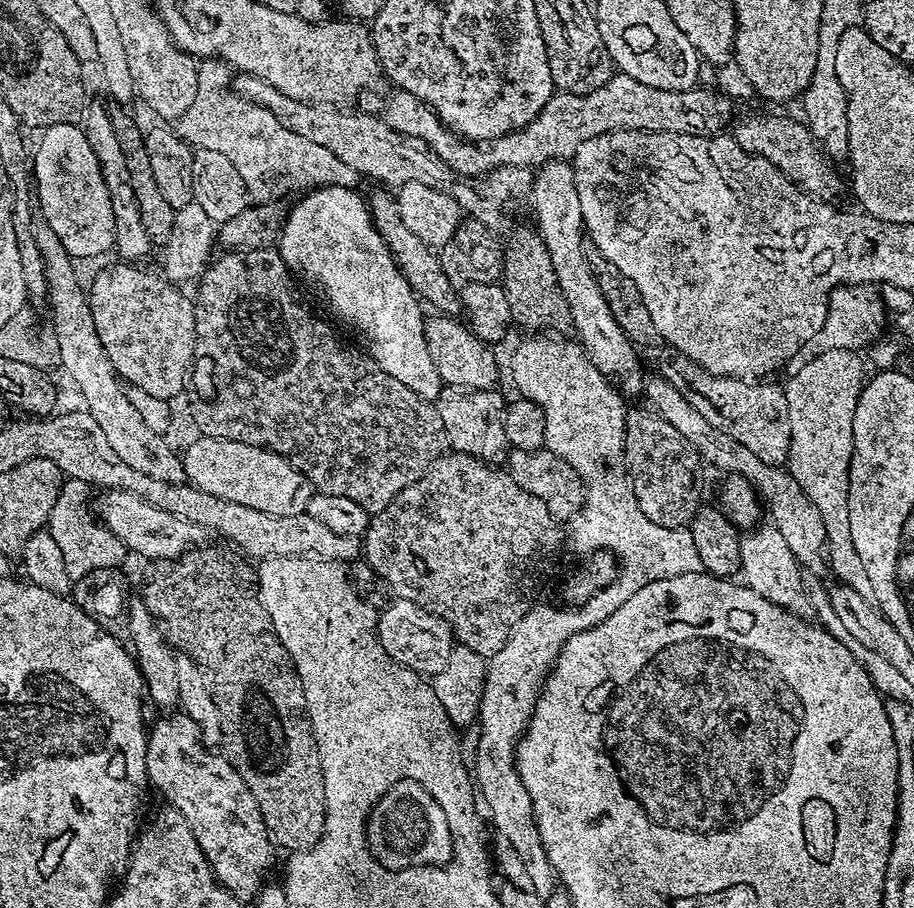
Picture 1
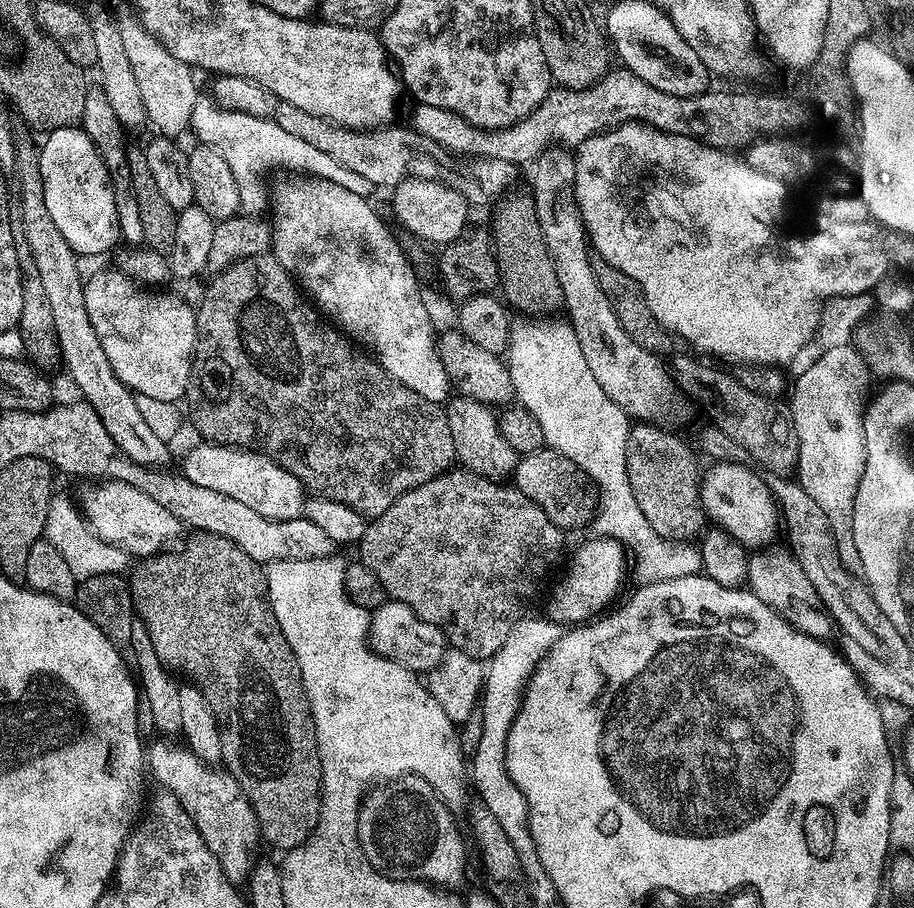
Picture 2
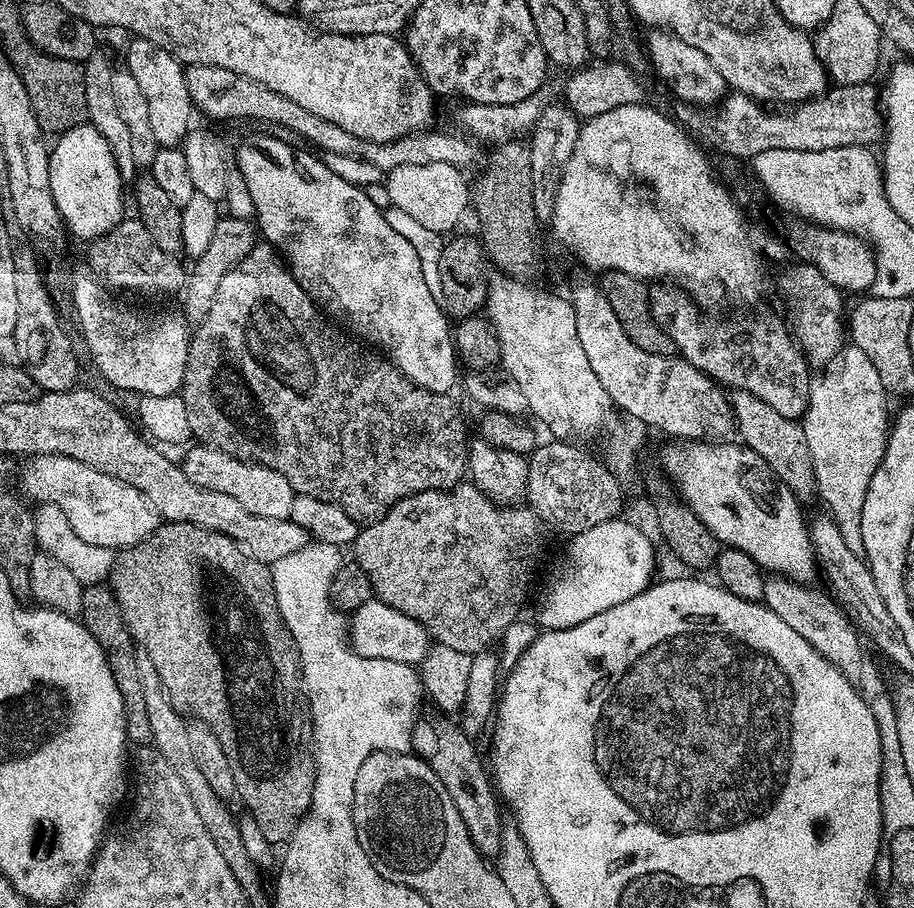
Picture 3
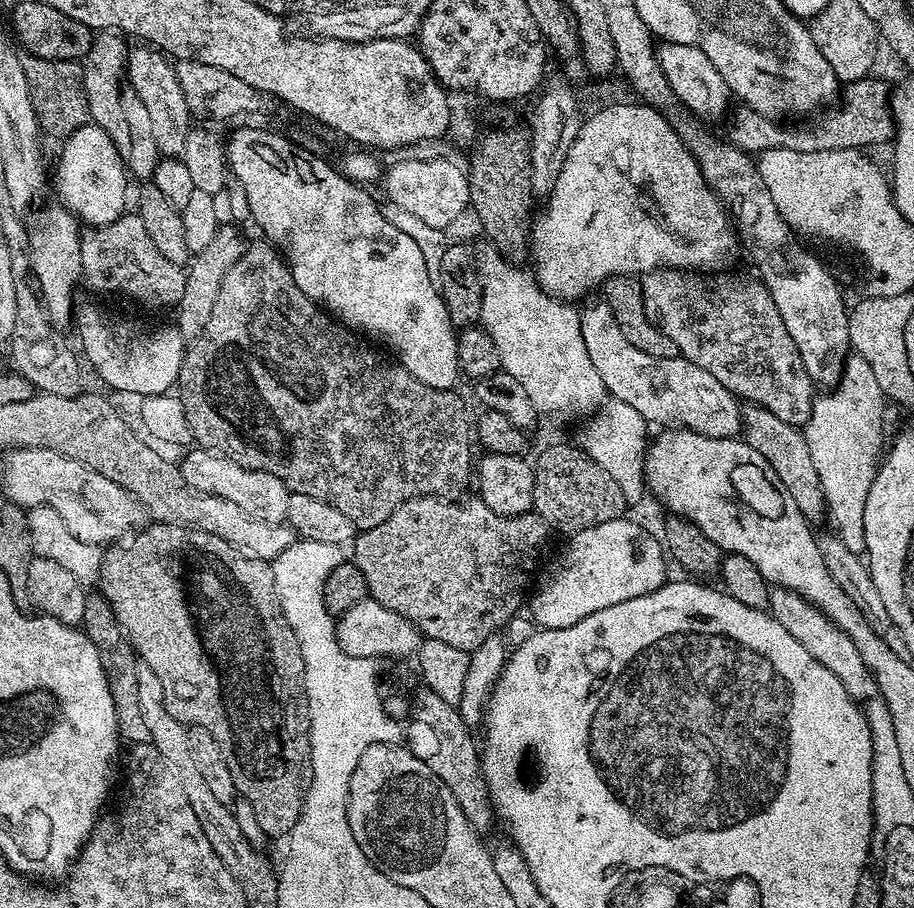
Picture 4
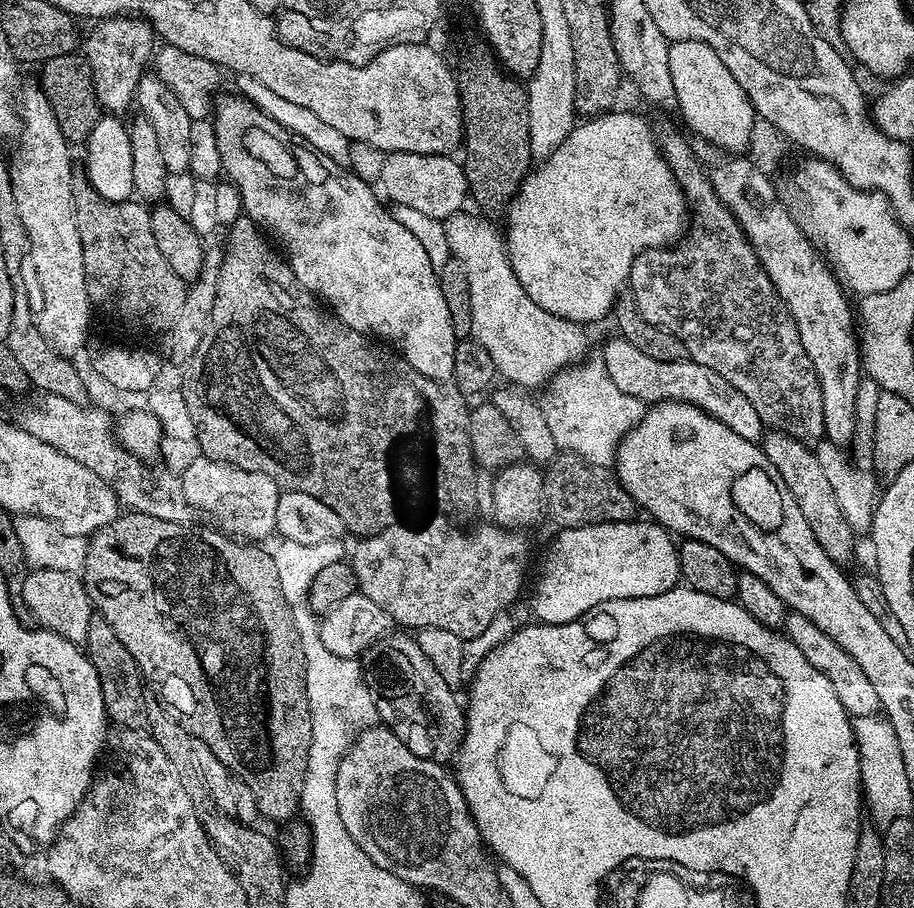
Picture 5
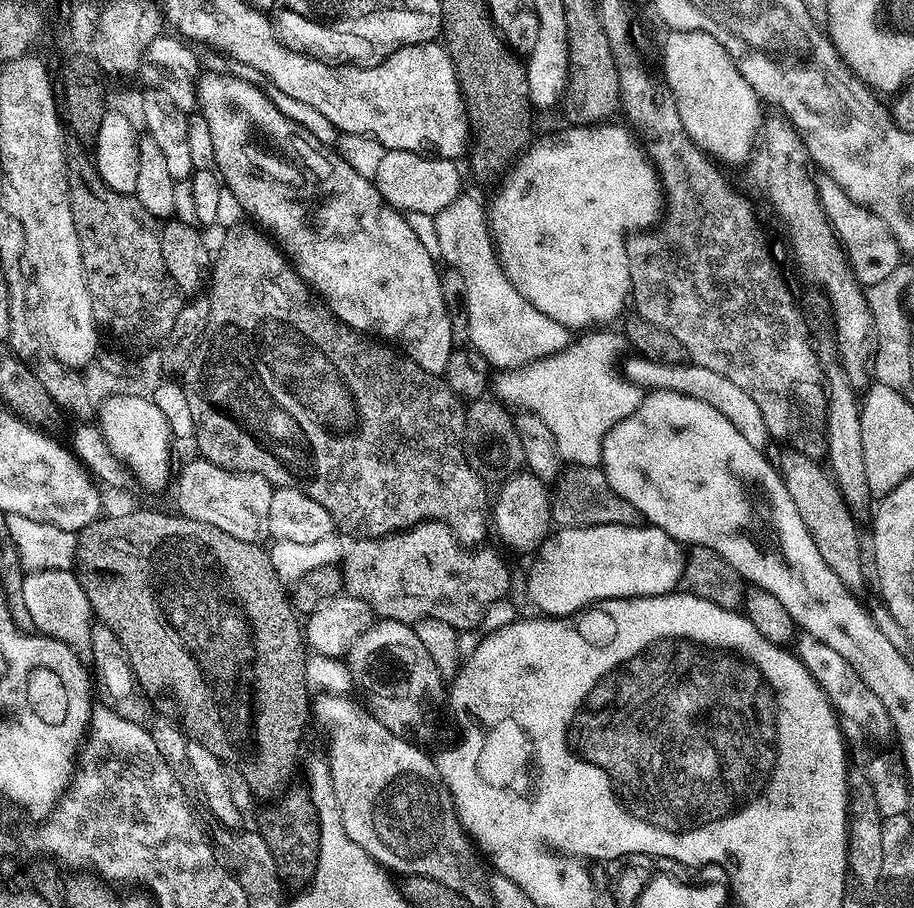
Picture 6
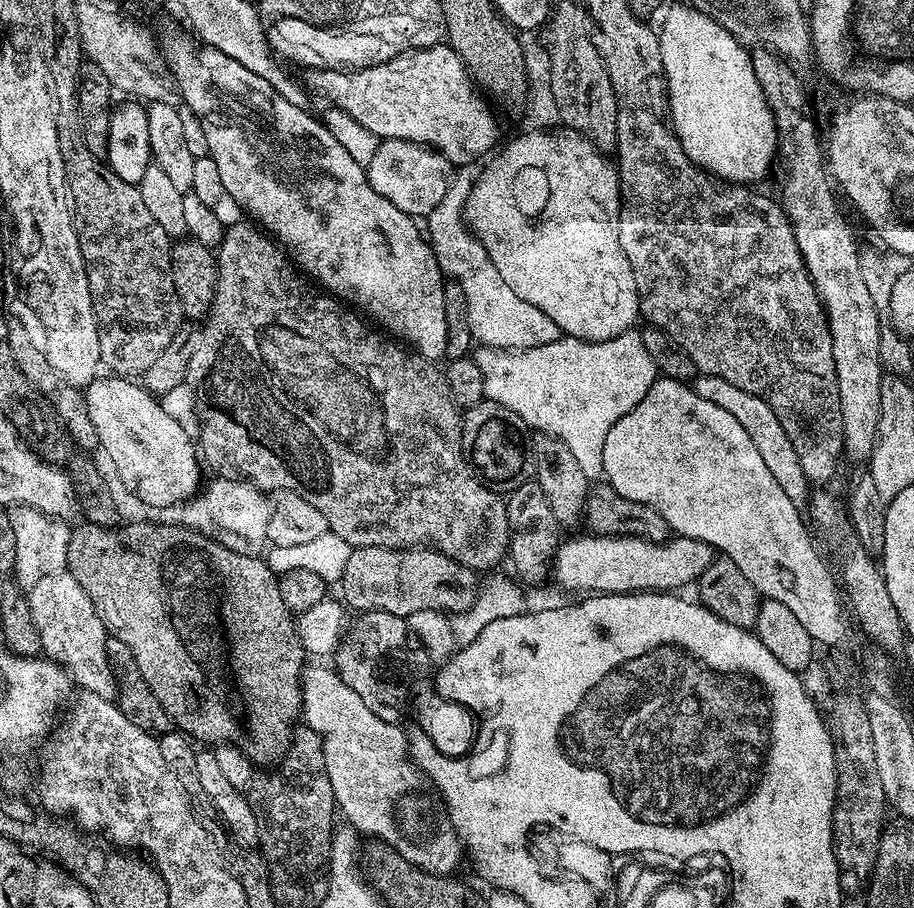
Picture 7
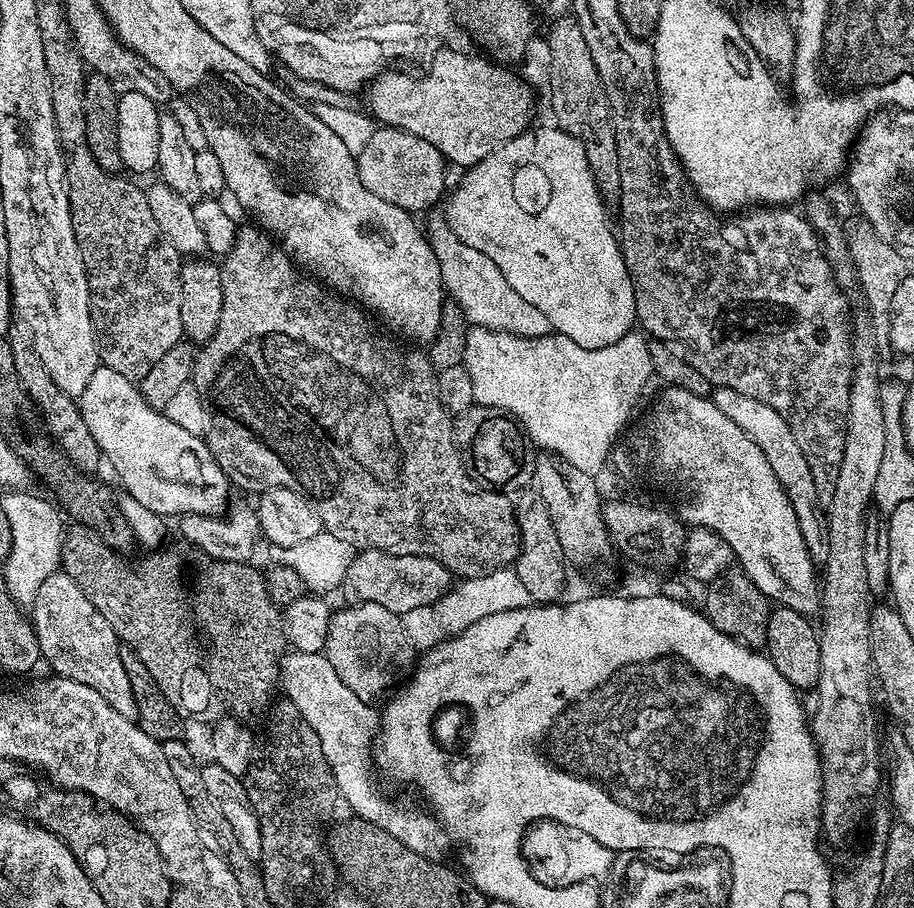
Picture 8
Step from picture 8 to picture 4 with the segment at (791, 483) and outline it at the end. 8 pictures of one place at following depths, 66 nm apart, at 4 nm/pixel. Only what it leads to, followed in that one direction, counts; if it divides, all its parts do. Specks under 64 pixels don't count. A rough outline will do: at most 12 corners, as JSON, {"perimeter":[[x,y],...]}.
{"perimeter":[[603,302],[580,312],[605,393],[649,425],[741,435],[741,401],[681,355],[630,346]]}

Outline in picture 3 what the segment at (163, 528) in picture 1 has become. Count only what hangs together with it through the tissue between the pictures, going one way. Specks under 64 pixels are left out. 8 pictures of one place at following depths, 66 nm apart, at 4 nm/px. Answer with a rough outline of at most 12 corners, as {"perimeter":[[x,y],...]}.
{"perimeter":[[65,456],[26,482],[78,538],[113,550],[153,536],[159,513],[129,483]]}

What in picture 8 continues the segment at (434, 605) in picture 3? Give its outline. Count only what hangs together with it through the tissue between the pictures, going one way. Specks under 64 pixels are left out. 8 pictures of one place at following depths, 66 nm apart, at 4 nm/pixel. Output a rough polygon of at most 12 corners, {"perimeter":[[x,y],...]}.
{"perimeter":[[365,548],[342,593],[397,614],[453,587],[440,560]]}

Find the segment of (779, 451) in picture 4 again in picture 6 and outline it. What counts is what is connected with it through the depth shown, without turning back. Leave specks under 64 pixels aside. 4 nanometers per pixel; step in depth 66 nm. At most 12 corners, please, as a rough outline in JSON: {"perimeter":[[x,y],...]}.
{"perimeter":[[778,460],[818,554],[864,588],[858,522],[823,463]]}

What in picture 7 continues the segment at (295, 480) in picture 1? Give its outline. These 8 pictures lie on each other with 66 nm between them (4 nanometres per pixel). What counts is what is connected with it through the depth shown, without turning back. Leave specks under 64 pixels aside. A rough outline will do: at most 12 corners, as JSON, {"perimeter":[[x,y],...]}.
{"perimeter":[[216,478],[179,509],[179,523],[238,554],[263,553],[269,497]]}

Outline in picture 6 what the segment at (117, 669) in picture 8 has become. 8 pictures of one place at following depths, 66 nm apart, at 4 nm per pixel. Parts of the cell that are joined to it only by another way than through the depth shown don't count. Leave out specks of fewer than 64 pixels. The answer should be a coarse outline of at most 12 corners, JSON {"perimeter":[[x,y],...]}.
{"perimeter":[[75,571],[28,572],[33,629],[91,645],[92,607]]}

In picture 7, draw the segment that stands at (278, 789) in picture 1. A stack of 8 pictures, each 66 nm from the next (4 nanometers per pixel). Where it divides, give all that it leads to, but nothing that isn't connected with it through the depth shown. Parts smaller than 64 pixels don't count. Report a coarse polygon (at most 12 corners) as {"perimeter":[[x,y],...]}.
{"perimeter":[[179,522],[66,570],[185,736],[276,766],[306,653],[277,573]]}

